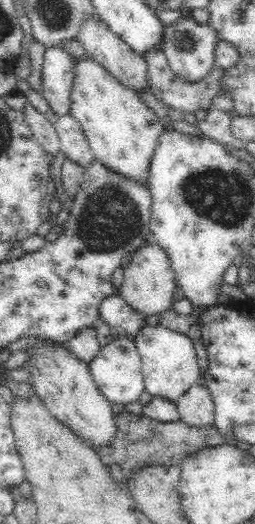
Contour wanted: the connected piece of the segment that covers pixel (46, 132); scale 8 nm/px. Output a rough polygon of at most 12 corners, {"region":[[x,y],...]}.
{"region":[[29,101],[22,113],[39,145],[55,158],[60,140],[54,124]]}

